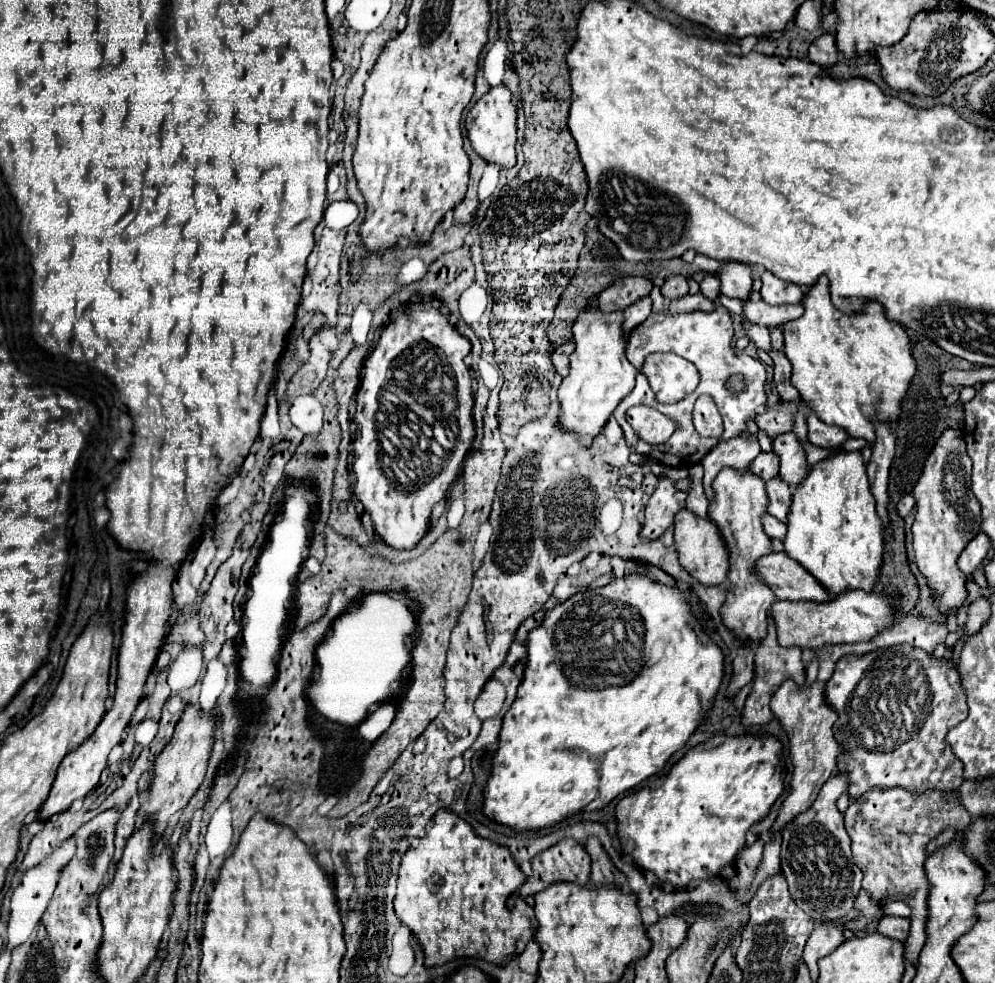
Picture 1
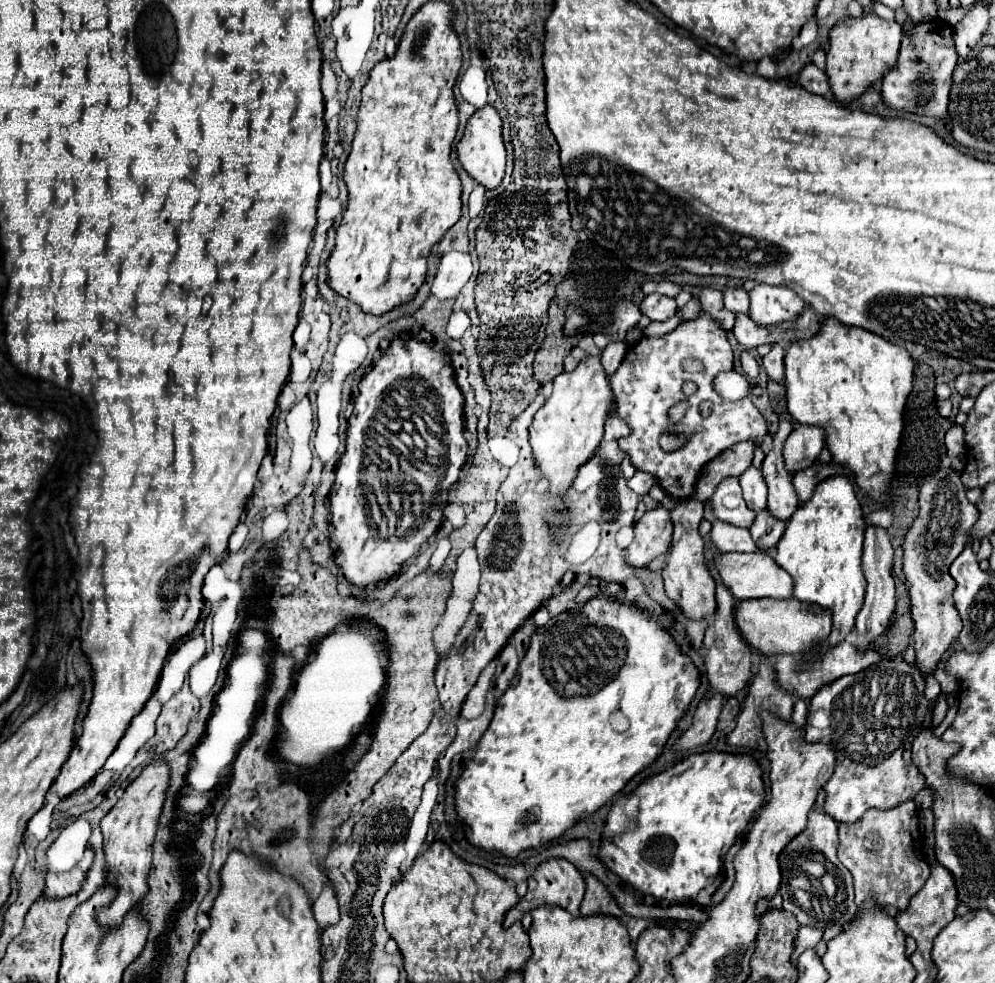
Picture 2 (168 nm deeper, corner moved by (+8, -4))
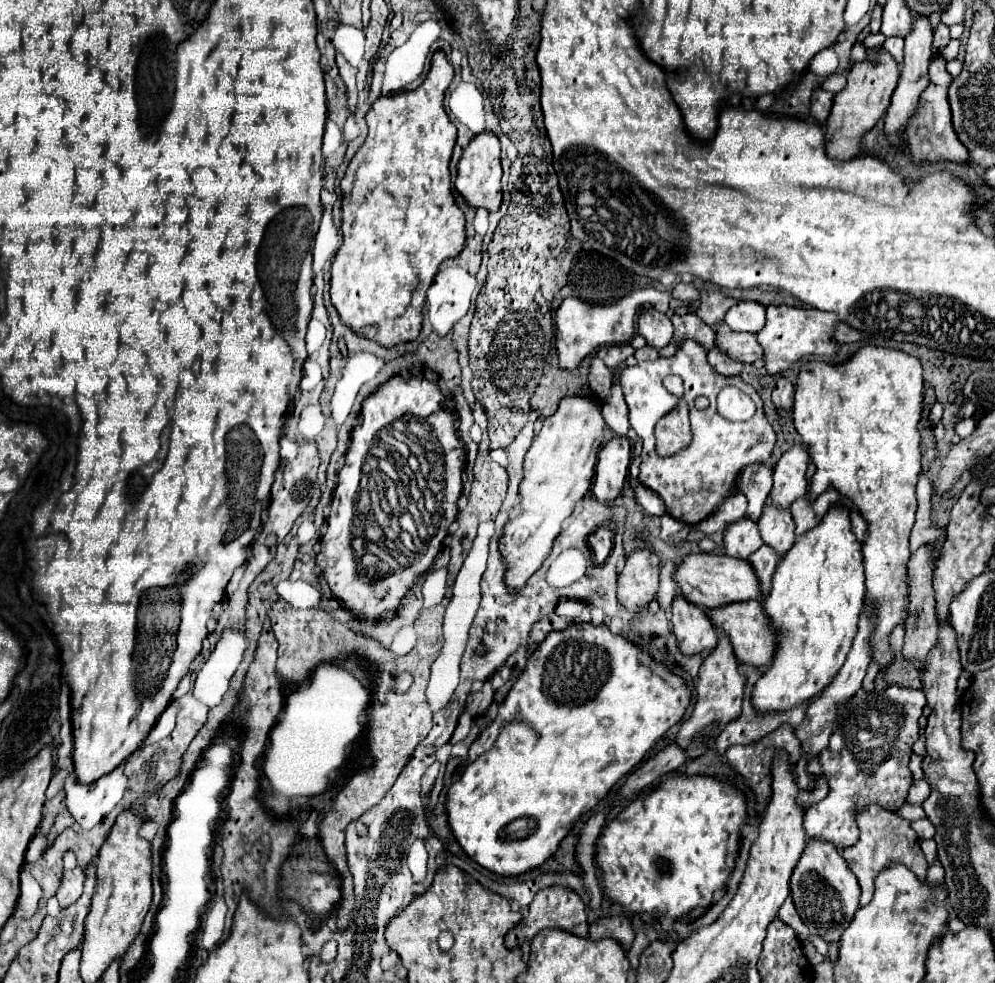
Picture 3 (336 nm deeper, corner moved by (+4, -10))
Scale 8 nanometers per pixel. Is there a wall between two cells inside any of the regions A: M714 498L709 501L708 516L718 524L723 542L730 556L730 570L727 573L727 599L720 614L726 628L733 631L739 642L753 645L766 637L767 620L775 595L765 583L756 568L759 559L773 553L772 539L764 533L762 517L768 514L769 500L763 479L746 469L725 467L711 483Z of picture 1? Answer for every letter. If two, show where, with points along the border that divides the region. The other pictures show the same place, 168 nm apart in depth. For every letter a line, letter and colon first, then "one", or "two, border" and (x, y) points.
A: one

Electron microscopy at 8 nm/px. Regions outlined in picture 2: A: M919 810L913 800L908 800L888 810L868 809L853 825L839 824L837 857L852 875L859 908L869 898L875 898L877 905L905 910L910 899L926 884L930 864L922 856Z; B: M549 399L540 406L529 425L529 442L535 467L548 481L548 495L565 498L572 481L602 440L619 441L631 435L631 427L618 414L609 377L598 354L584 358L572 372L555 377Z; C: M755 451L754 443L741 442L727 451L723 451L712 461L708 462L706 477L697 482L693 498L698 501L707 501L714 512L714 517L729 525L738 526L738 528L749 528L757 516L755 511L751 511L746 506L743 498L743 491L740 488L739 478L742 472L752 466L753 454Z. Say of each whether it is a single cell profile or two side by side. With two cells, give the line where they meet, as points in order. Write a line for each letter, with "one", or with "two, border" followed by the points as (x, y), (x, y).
A: one
B: two, border (613, 400), (606, 413), (603, 439)
C: two, border (738, 478), (736, 476), (724, 478), (715, 487), (707, 500)

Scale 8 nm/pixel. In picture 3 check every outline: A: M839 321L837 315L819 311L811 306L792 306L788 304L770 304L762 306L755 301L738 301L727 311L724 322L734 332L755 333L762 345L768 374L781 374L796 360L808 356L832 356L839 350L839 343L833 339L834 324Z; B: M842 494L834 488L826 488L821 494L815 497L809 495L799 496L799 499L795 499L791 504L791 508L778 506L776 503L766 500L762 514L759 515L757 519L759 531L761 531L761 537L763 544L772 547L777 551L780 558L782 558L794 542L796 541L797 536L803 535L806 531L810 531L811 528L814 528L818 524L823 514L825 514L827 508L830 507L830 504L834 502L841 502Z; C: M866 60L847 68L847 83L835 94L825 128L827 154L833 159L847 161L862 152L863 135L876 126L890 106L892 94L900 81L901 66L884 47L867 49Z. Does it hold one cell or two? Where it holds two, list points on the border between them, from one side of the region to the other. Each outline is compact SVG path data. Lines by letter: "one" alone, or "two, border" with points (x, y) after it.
A: two, border (765, 306), (765, 320), (757, 333)
B: two, border (791, 508), (790, 512), (795, 523), (795, 533), (797, 535)
C: one

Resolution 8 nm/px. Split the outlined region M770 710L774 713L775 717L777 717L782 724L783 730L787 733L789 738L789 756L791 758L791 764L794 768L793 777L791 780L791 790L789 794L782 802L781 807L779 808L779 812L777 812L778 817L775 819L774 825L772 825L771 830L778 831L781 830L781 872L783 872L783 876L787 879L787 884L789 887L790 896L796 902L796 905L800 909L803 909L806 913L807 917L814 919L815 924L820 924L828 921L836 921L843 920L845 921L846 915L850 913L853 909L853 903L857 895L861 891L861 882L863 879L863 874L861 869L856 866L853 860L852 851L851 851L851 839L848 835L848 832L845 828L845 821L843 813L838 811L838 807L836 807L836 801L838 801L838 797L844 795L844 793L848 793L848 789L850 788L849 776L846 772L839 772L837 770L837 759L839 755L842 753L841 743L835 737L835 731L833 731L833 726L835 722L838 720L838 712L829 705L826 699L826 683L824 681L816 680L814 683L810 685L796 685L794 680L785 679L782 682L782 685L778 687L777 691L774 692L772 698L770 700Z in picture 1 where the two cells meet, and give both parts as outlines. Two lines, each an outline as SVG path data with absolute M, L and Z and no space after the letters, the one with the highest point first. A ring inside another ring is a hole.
M785 679L770 700L770 710L782 724L789 738L789 756L794 768L791 790L782 802L778 817L771 830L778 831L794 817L812 806L822 785L837 772L837 759L842 753L841 743L835 737L833 726L838 712L826 699L826 683L816 680L810 685L796 685L794 680Z
M834 772L822 785L812 806L790 820L781 830L781 872L787 879L790 896L807 917L814 919L815 924L843 920L853 909L853 903L861 891L863 874L856 866L851 851L851 839L845 828L843 813L838 811L838 797L848 793L849 776L846 772Z

